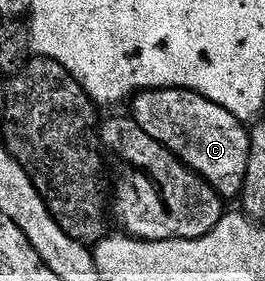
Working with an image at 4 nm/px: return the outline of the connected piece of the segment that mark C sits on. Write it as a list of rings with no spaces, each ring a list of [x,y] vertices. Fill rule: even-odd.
[[[150,88],[132,97],[131,118],[155,142],[175,154],[191,171],[211,185],[222,198],[240,197],[247,174],[249,128],[231,110],[223,110],[211,98],[186,88]]]

